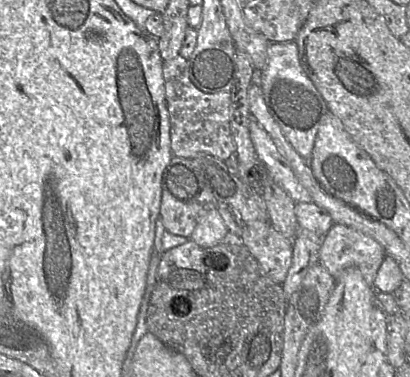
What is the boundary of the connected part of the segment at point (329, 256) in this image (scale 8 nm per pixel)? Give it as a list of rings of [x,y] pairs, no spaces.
[[[334,223],[321,239],[320,263],[331,276],[337,278],[346,268],[356,267],[371,288],[386,256],[380,243],[346,225]]]

